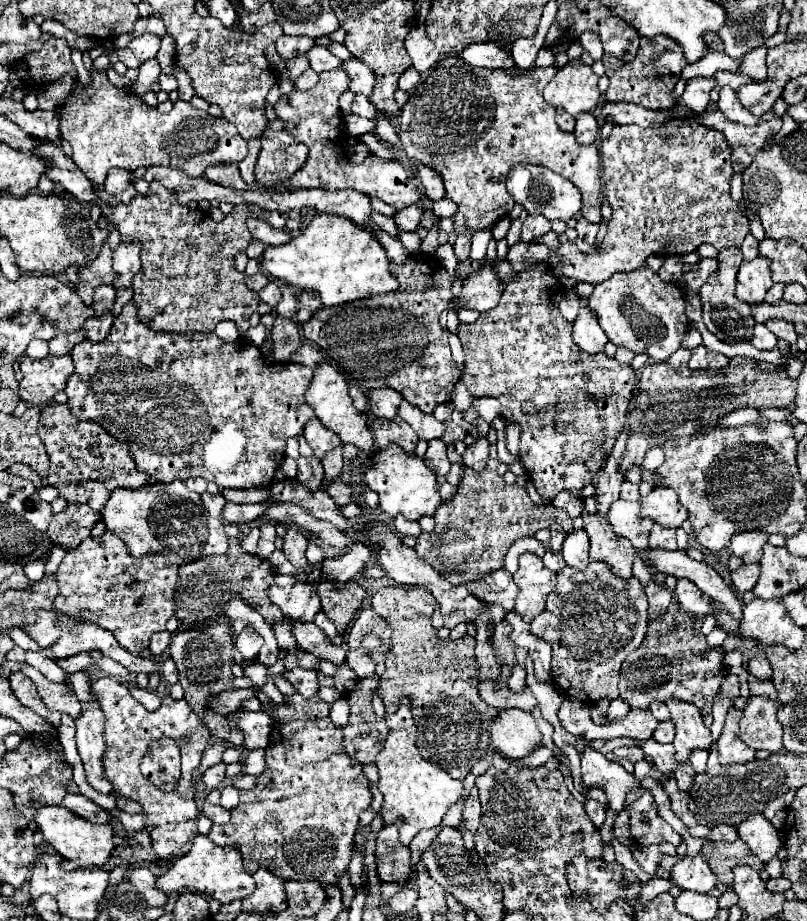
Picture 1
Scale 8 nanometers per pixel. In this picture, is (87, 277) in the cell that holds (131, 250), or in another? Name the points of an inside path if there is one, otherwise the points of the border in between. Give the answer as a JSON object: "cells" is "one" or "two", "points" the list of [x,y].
{"cells":"two","points":[[112,283],[113,281],[117,280],[117,272],[114,272],[113,269],[113,249]]}

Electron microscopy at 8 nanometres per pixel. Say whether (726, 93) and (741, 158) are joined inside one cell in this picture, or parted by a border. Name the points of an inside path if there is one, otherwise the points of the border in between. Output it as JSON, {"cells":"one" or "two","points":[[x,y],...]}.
{"cells":"two","points":[[718,109],[728,120],[745,127],[756,127],[765,122]]}

